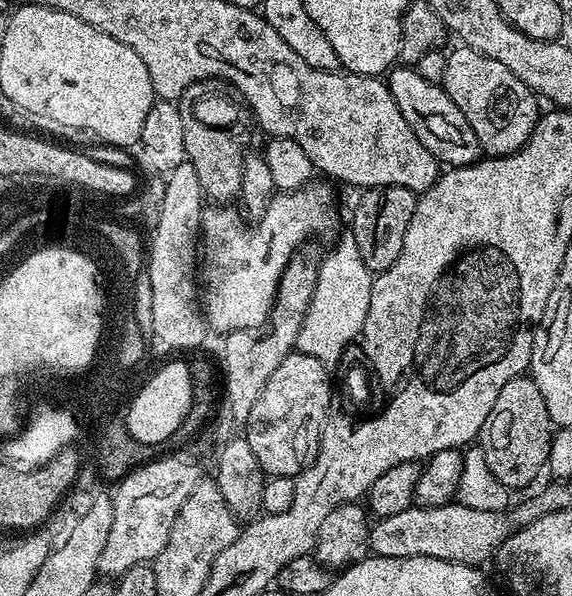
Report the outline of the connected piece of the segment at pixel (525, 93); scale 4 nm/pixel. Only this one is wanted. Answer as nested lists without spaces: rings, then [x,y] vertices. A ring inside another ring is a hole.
[[[457,48],[446,53],[446,70],[440,84],[452,103],[464,111],[464,119],[476,131],[483,154],[507,157],[525,145],[532,135],[540,116],[539,98],[504,63],[496,63],[496,59],[488,59],[488,55],[480,55],[474,49]]]

